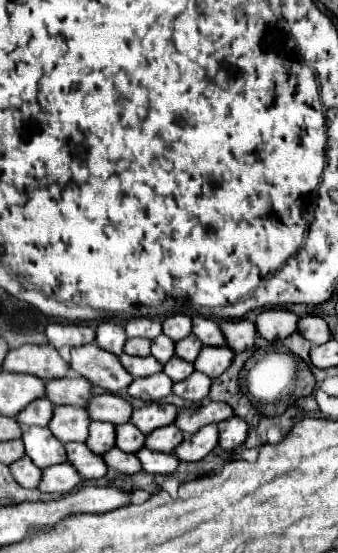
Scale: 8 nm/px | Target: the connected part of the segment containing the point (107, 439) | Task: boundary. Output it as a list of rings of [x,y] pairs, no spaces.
[[[92,421],[90,423],[90,429],[88,429],[88,449],[96,455],[102,455],[106,453],[108,449],[114,447],[114,441],[116,441],[116,435],[114,435],[114,427],[110,423],[100,423],[100,421]]]

